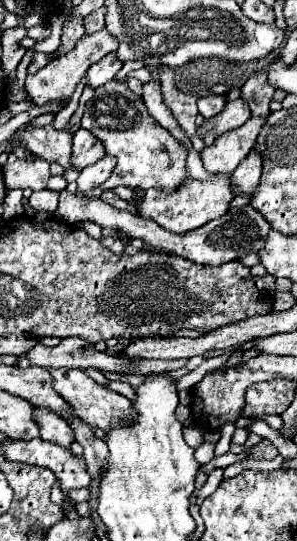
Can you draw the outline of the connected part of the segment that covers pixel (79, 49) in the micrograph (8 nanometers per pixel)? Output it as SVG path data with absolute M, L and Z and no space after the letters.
M98 31L98 33L92 33L92 35L84 35L76 47L66 53L66 55L60 55L58 59L52 59L46 67L42 67L40 71L36 71L34 75L28 75L26 77L26 91L28 91L28 97L34 101L36 107L44 107L48 103L60 103L60 105L66 105L68 99L72 97L74 89L78 87L78 83L82 81L82 75L86 73L86 69L100 61L104 55L108 55L110 51L116 51L118 49L118 41L106 31Z

